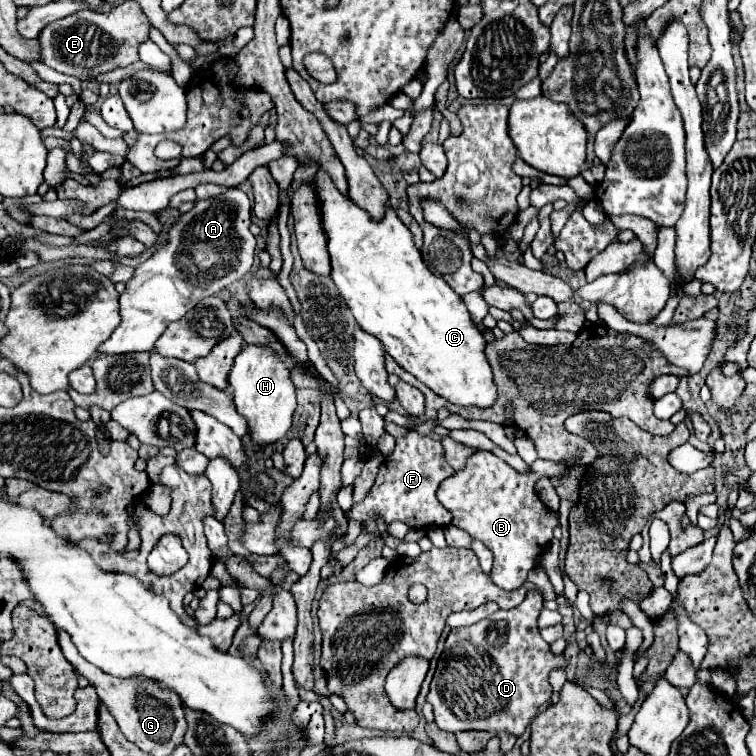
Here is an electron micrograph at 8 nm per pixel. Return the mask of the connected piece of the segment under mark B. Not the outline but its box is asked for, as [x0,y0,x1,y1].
[438,451,574,591]

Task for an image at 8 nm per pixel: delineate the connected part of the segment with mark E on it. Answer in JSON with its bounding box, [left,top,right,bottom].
[38,1,152,81]

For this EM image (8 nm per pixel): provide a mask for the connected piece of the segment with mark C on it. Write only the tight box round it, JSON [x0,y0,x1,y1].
[312,171,498,407]

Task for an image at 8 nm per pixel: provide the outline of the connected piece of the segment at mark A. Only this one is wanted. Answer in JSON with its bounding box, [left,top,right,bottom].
[98,189,256,355]

